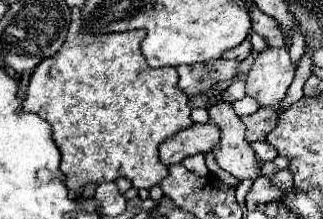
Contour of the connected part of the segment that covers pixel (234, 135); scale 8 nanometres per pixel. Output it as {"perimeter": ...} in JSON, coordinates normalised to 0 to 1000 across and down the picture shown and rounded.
{"perimeter":[[[672,466],[666,484],[647,484],[647,530],[684,584],[684,648],[659,685],[666,740],[740,822],[802,813],[808,731],[771,667],[759,566],[721,511],[721,484],[709,466]]]}

